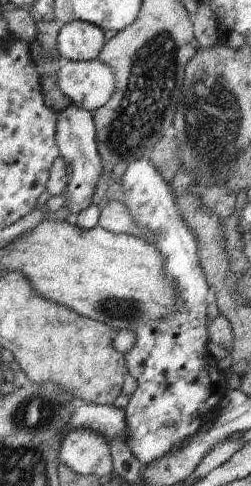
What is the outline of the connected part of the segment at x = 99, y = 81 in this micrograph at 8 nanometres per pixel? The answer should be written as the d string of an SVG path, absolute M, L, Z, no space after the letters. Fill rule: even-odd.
M62 56L57 63L57 87L75 107L93 112L109 102L115 77L107 65L99 59L75 62Z

